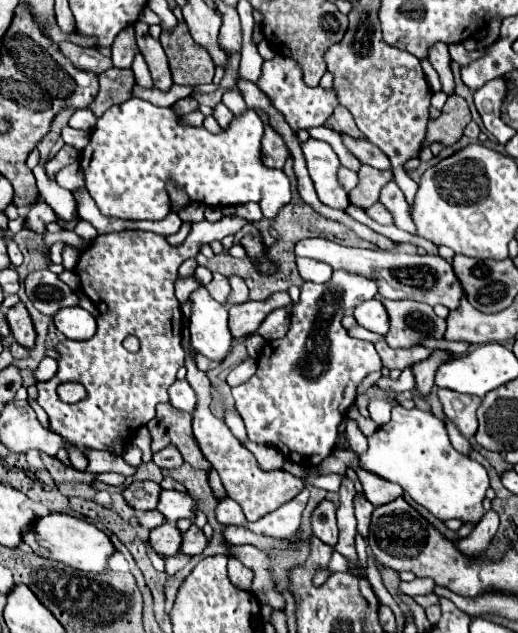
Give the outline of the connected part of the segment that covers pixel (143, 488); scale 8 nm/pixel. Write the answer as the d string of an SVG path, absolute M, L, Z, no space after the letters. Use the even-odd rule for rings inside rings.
M132 482L126 490L124 490L124 498L132 508L138 510L154 510L156 502L160 500L160 484L156 482Z

